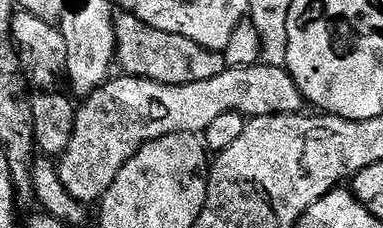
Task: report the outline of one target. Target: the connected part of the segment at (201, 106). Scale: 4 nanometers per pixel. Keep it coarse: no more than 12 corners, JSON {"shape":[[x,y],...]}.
{"shape":[[281,65],[119,75],[76,108],[59,178],[98,202],[150,141],[225,111],[302,113]]}

